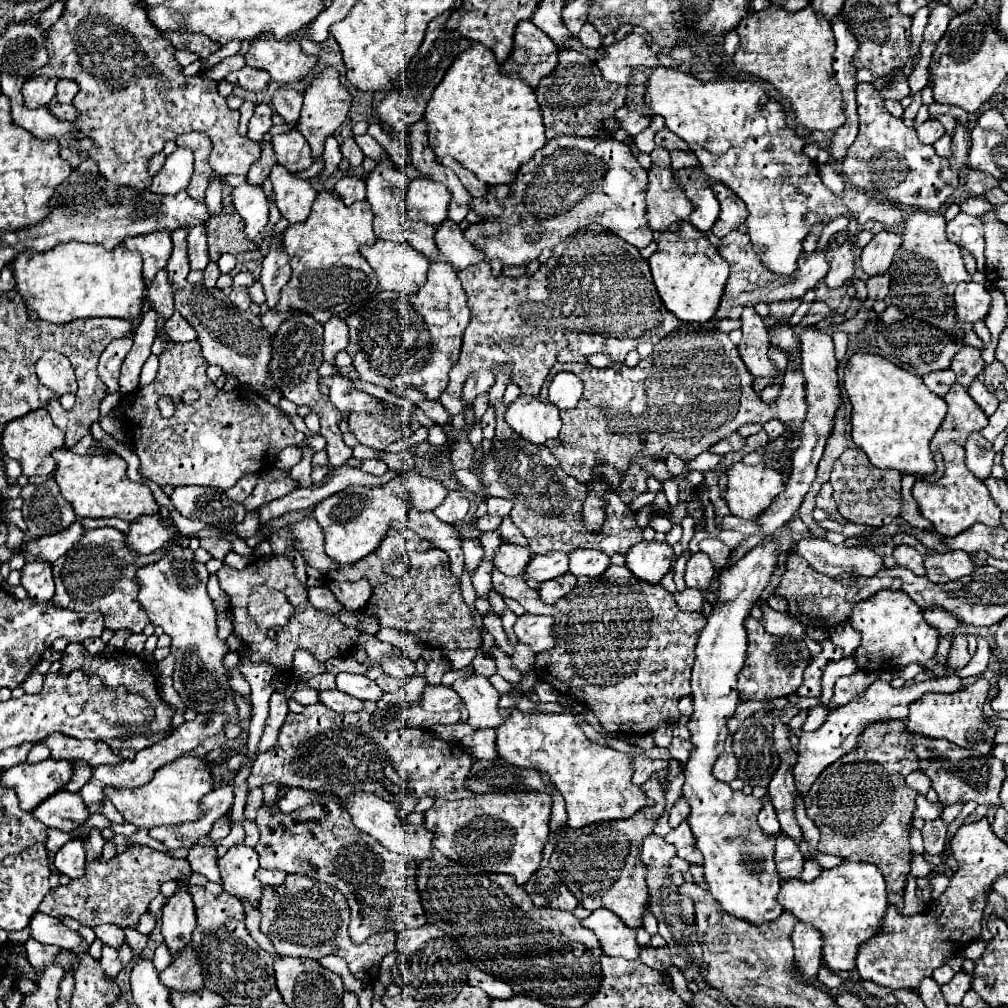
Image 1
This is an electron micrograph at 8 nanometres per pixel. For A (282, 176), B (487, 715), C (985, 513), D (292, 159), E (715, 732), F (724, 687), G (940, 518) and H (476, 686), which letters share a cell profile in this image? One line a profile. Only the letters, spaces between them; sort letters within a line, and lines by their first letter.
A
B H
C G
D
E F

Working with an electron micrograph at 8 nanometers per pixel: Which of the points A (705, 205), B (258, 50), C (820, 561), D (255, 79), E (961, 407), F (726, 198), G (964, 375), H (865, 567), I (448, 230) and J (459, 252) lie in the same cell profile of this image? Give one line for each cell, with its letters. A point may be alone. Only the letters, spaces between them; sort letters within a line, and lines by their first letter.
A
B
C H
D
E
F
G
I J

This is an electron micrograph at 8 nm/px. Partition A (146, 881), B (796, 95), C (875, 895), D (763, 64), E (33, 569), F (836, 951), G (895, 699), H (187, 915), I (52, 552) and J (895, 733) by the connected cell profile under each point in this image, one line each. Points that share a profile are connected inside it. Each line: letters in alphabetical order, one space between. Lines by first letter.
A
B D
C F
E
G
H
I
J

